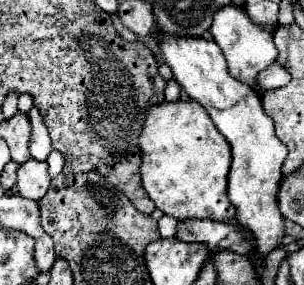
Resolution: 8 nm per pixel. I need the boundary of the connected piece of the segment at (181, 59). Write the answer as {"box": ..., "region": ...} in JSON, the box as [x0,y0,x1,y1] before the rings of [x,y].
{"box":[156,32,288,268],"region":[[[156,32],[156,38],[160,42],[160,50],[162,50],[166,64],[174,72],[174,80],[186,90],[186,94],[192,100],[196,100],[198,104],[202,104],[206,108],[206,112],[210,114],[218,132],[224,134],[226,142],[232,148],[232,166],[230,166],[230,174],[228,174],[228,198],[230,198],[232,206],[236,208],[236,214],[234,214],[236,224],[252,234],[254,252],[260,256],[260,266],[256,266],[256,268],[262,268],[264,266],[262,262],[276,246],[280,246],[280,240],[284,238],[284,232],[286,232],[284,216],[278,208],[278,188],[280,188],[280,180],[282,180],[282,164],[288,156],[288,150],[276,138],[272,118],[268,118],[268,114],[262,110],[258,92],[252,86],[244,86],[242,82],[236,82],[228,74],[224,54],[216,42],[208,42],[204,38],[176,38],[176,36],[168,36],[168,34],[160,34],[160,32]]]}

